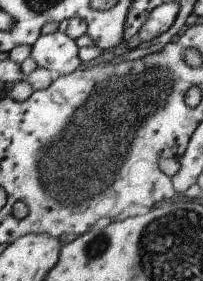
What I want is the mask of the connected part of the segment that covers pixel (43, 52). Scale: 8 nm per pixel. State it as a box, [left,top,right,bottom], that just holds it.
[29,31,81,75]

